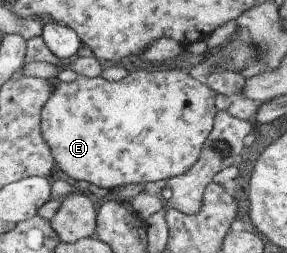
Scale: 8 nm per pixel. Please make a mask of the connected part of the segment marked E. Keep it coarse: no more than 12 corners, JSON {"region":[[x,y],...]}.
{"region":[[146,65],[59,81],[41,135],[69,179],[183,175],[217,93]]}

